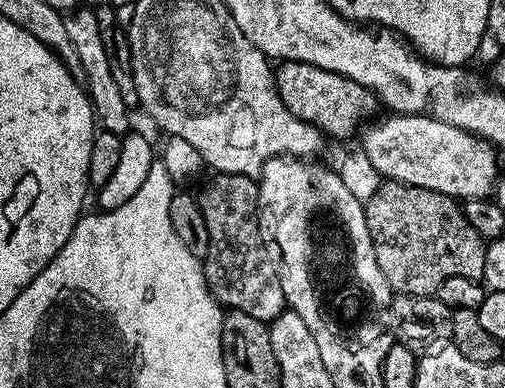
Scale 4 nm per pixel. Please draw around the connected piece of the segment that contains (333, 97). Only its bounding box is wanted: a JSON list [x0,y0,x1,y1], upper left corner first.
[274,61,379,138]

